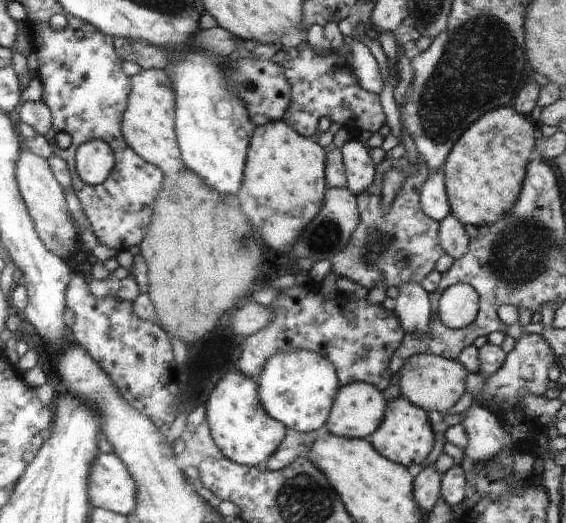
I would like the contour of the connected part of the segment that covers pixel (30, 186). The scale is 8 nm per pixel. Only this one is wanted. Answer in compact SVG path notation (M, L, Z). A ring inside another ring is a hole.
M29 150L21 152L19 162L16 164L16 180L20 196L24 200L32 221L35 222L40 240L44 242L51 253L55 253L66 263L75 263L75 257L69 257L69 246L73 244L77 232L67 214L67 204L65 204L65 196L63 196L64 188L59 186L60 182L56 180L48 160Z

